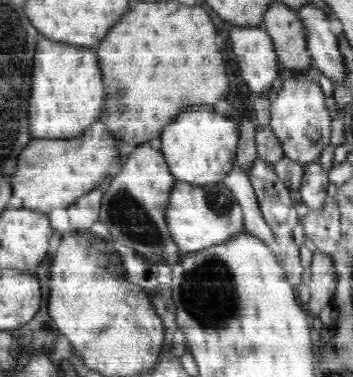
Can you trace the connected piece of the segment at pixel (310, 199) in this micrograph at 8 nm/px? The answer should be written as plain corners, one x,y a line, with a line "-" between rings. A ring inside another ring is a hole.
319,159
304,165
304,178
300,182
301,200
309,210
323,211
329,171
323,170

